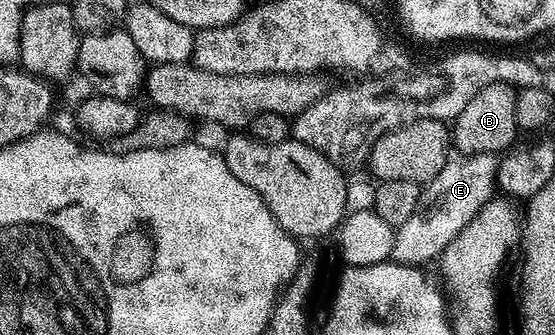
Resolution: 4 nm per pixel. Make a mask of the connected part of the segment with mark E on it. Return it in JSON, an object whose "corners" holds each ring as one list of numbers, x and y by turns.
{"corners":[[478,157,464,160,450,159,443,169,429,183,425,184,422,197,432,207,427,207,410,217,406,224,398,227,393,234,391,258,408,266,425,266,424,263,437,260,448,247,450,241,473,220,474,216,485,206,494,191,494,167,491,162]]}

